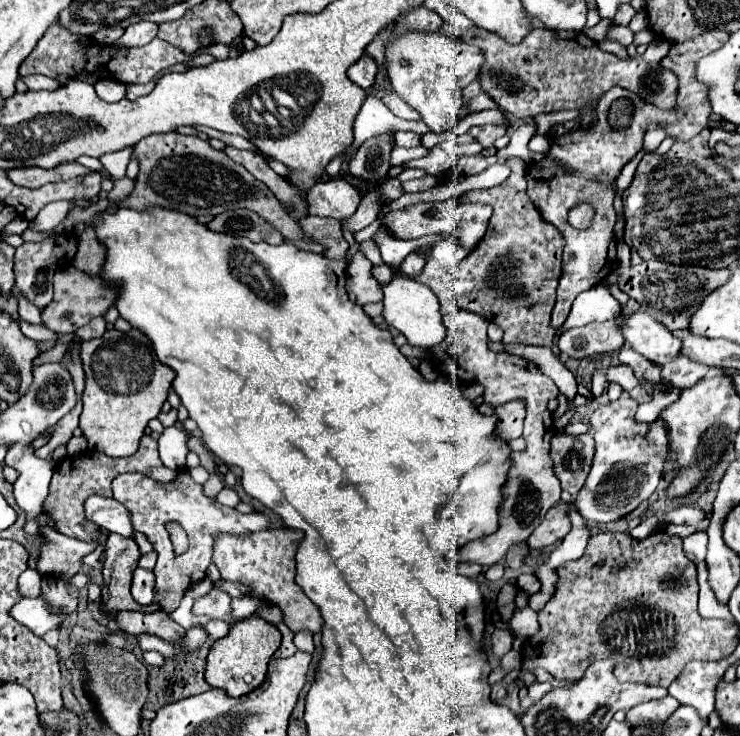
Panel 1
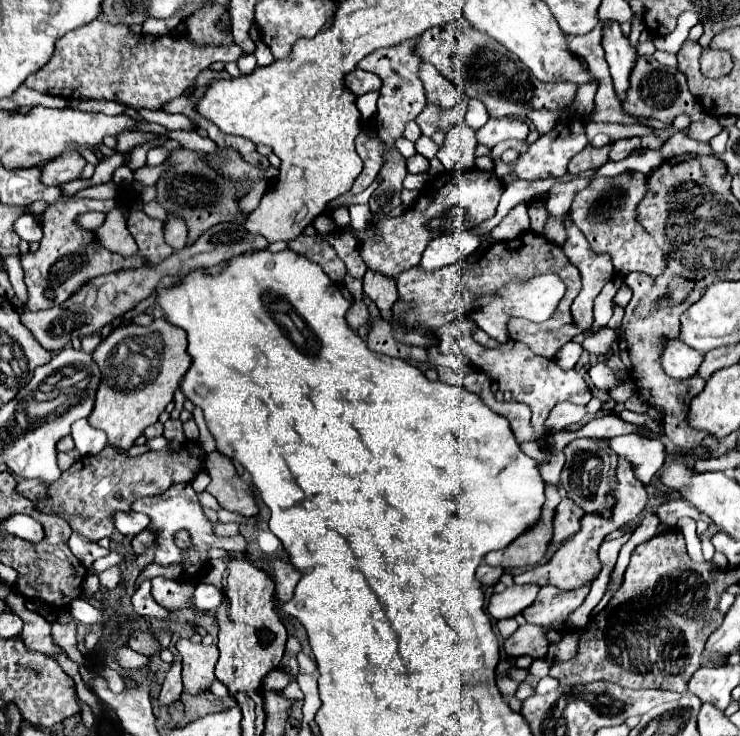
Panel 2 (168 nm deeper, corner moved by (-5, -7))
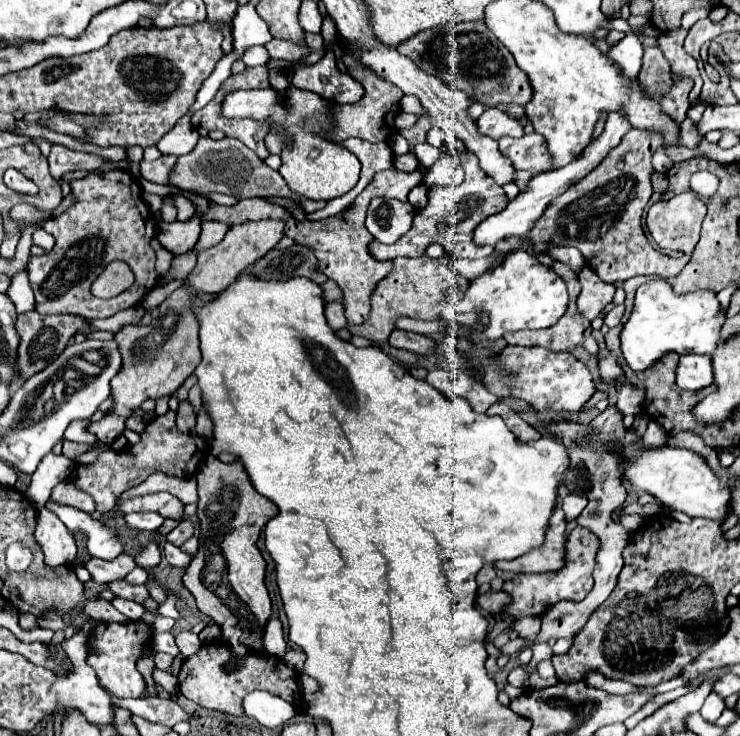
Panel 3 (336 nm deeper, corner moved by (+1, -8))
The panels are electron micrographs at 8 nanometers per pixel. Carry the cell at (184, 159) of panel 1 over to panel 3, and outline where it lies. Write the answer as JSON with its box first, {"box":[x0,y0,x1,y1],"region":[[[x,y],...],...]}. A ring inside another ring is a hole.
{"box":[163,248,197,282],"region":[[[193,248],[193,250],[189,250],[187,254],[177,256],[177,258],[173,260],[169,272],[167,272],[163,278],[165,278],[167,282],[177,280],[177,278],[187,278],[189,272],[195,268],[195,264],[197,264],[197,250]]]}

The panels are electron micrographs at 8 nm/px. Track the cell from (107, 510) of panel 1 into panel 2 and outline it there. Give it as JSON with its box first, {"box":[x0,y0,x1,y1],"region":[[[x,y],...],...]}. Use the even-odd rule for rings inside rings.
{"box":[113,511,149,537],"region":[[[127,511],[127,513],[117,513],[113,523],[115,527],[127,535],[127,537],[135,537],[137,533],[141,533],[143,529],[149,527],[149,517],[145,513],[135,513],[135,511]]]}

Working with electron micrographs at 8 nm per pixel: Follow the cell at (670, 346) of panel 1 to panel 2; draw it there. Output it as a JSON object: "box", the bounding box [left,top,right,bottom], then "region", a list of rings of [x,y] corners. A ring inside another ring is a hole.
{"box":[661,339,703,379],"region":[[[673,339],[667,341],[667,349],[663,349],[661,365],[667,375],[675,379],[689,379],[699,373],[699,365],[703,363],[703,353],[687,347],[683,341]]]}

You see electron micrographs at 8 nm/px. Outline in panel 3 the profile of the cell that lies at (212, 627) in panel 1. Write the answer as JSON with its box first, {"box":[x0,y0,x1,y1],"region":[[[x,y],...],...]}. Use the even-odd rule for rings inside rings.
{"box":[175,630,201,656],"region":[[[183,630],[183,632],[175,638],[175,642],[177,642],[177,646],[179,646],[179,650],[181,650],[183,656],[195,654],[195,652],[201,648],[201,640],[199,640],[198,635],[193,634],[193,632],[187,632],[187,630]]]}

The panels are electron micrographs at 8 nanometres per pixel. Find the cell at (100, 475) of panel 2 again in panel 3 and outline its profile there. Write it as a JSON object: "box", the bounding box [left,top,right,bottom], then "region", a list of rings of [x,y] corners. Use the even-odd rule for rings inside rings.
{"box":[71,410,207,514],"region":[[[169,410],[165,416],[155,416],[147,424],[145,432],[141,434],[139,444],[127,446],[127,450],[123,450],[123,452],[105,452],[97,458],[95,464],[89,464],[89,466],[77,464],[73,468],[71,480],[79,490],[87,492],[95,500],[97,512],[105,514],[115,506],[117,498],[125,490],[139,486],[143,480],[147,480],[155,472],[163,472],[167,476],[177,476],[177,478],[191,478],[205,456],[203,448],[207,448],[207,442],[201,436],[181,434],[177,430],[175,412]]]}

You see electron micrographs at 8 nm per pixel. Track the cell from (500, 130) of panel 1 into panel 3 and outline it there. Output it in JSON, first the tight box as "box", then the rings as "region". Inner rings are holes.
{"box":[477,108,523,138],"region":[[[489,108],[481,114],[481,118],[477,120],[477,130],[479,134],[485,134],[489,138],[503,138],[503,136],[513,136],[519,138],[523,136],[523,124],[519,120],[515,120],[513,116],[501,112],[499,108]]]}

